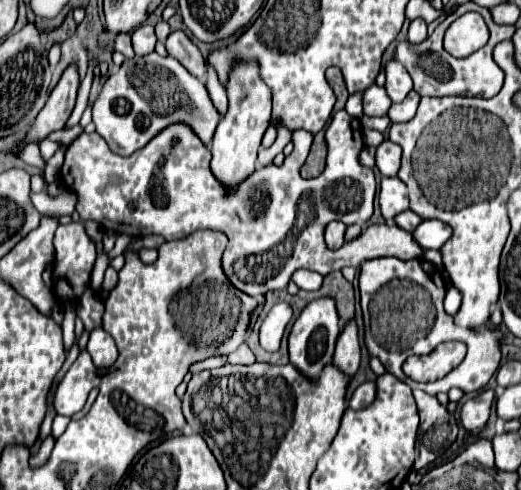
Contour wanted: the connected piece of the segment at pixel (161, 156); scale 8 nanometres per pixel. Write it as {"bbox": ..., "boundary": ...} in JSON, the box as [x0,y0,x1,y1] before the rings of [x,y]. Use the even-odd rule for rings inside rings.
{"bbox":[61,110,423,298],"boundary":[[[345,110],[333,114],[325,132],[325,140],[329,144],[325,172],[311,180],[305,180],[299,174],[313,142],[313,134],[307,130],[293,132],[295,148],[281,166],[269,164],[267,168],[259,168],[251,178],[241,182],[235,192],[229,192],[213,176],[209,168],[212,158],[210,149],[201,144],[193,130],[189,130],[189,126],[169,126],[157,134],[149,146],[127,158],[111,152],[107,142],[97,132],[83,132],[67,148],[61,182],[77,194],[75,210],[81,220],[93,220],[101,228],[113,222],[131,228],[129,232],[133,236],[161,234],[165,240],[179,240],[205,228],[223,232],[229,238],[221,258],[225,276],[237,290],[261,298],[269,290],[287,288],[293,272],[299,268],[327,276],[333,270],[341,270],[345,266],[357,268],[361,262],[381,256],[395,256],[399,260],[423,256],[423,250],[413,242],[413,238],[409,238],[409,232],[395,224],[371,224],[355,240],[345,242],[341,248],[327,248],[323,230],[331,220],[353,224],[367,222],[373,214],[375,176],[371,168],[359,164],[359,152],[363,148],[361,124],[357,120],[355,140],[351,122],[353,118]],[[299,204],[301,210],[313,212],[303,228],[297,228]],[[281,246],[283,254],[277,254],[277,262],[269,262],[269,254],[273,250],[279,252]]]}

